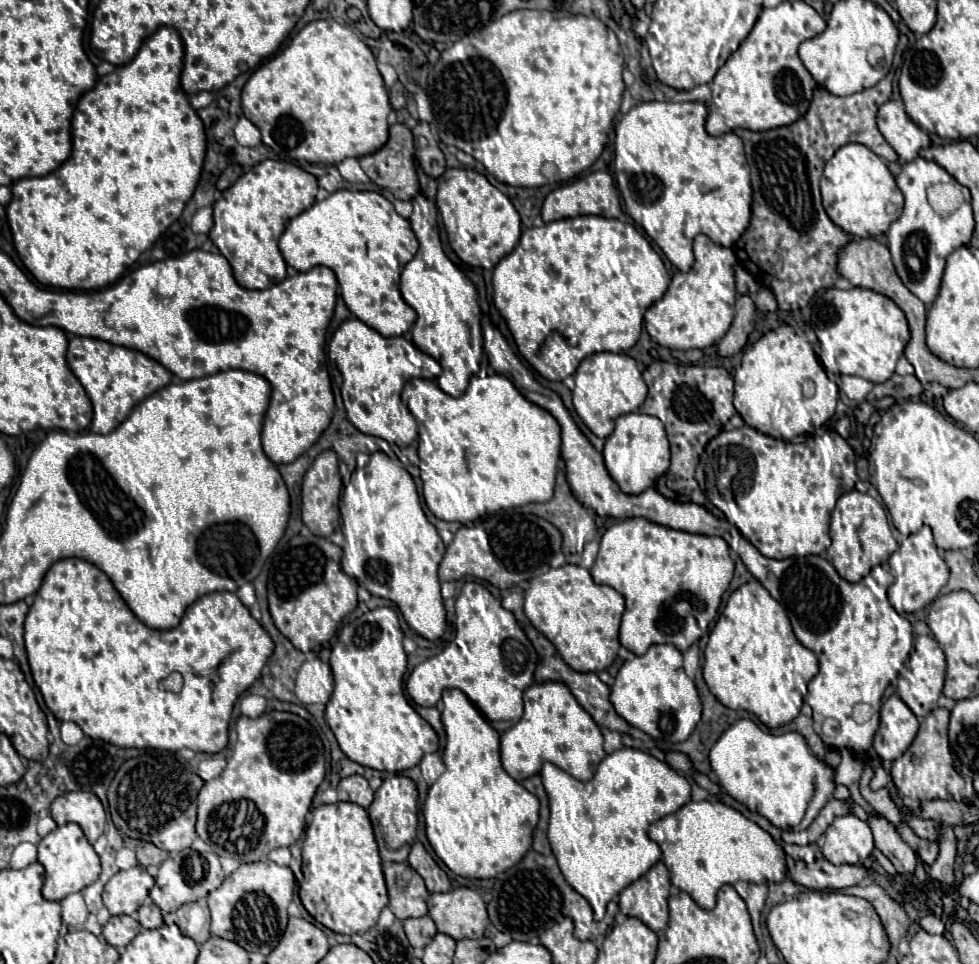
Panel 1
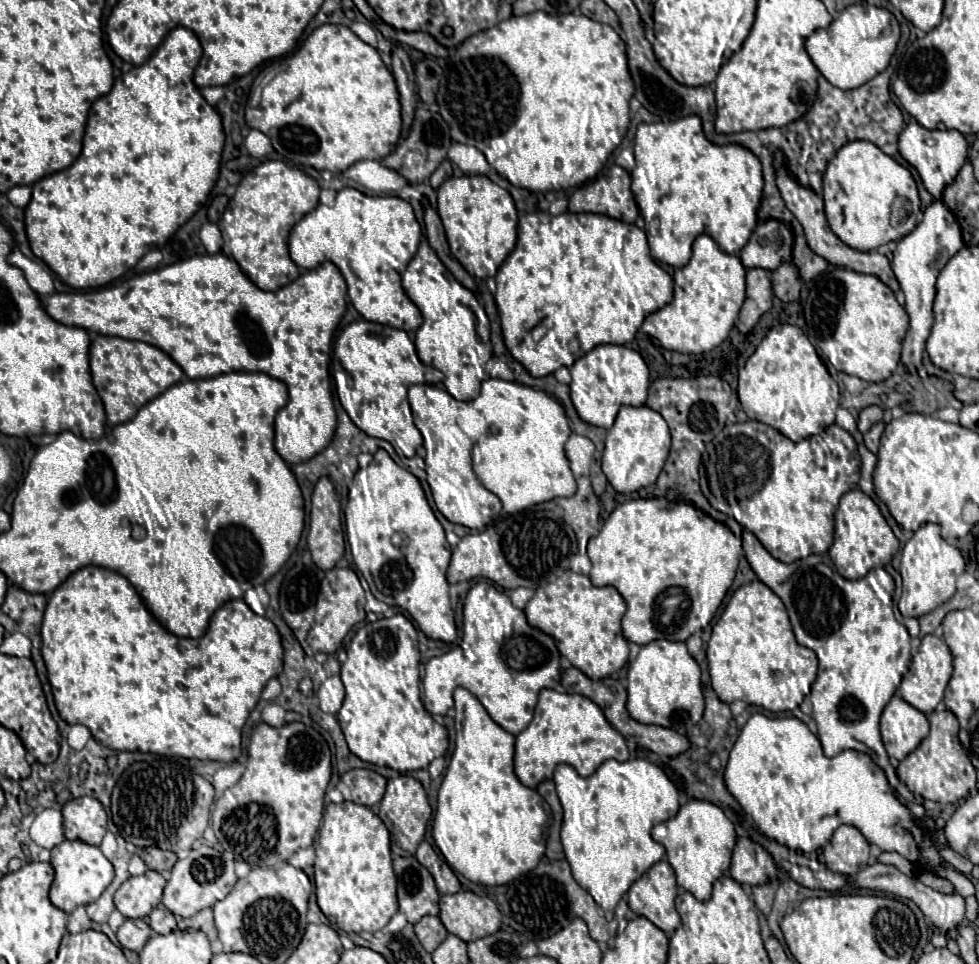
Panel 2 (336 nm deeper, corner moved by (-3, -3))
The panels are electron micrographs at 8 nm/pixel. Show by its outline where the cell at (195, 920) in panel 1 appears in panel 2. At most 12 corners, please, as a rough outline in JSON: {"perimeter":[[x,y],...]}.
{"perimeter":[[212,907],[188,918],[175,917],[181,930],[202,930],[208,940],[216,940]]}

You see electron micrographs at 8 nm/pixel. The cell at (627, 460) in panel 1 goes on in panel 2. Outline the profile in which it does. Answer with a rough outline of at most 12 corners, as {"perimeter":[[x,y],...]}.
{"perimeter":[[622,406],[602,470],[620,494],[656,482],[670,452],[664,418]]}

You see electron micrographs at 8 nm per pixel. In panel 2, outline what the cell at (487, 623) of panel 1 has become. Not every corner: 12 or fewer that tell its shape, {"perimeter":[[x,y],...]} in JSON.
{"perimeter":[[474,584],[464,648],[426,664],[422,702],[462,686],[510,734],[560,682],[560,652],[508,594]]}

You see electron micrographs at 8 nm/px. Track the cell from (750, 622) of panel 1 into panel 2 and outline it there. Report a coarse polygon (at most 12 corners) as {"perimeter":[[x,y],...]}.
{"perimeter":[[760,580],[708,640],[712,688],[774,714],[810,694],[817,656]]}

